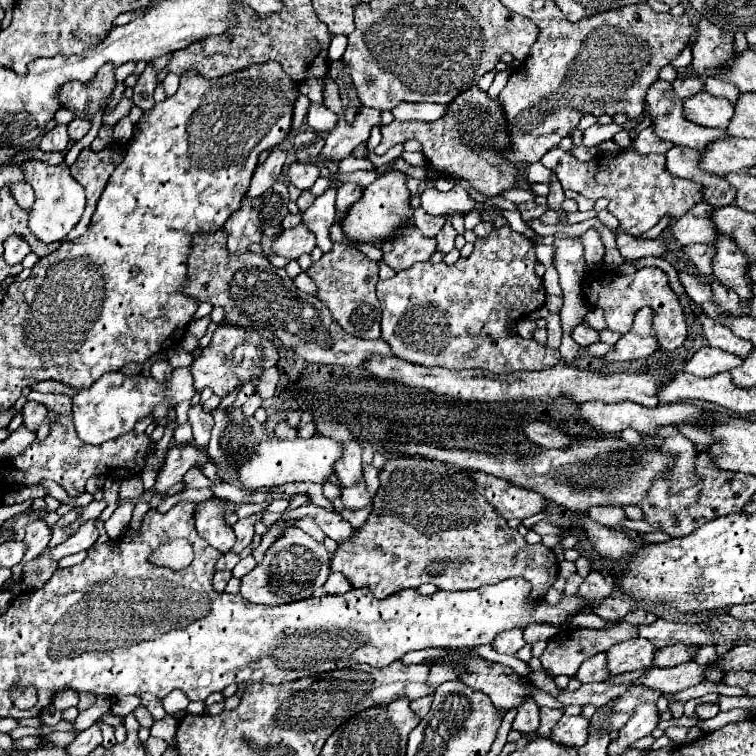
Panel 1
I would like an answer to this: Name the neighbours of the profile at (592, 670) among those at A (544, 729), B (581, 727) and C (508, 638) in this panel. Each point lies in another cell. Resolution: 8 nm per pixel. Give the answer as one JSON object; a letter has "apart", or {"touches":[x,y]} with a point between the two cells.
{"A":"apart","B":"apart","C":"apart"}

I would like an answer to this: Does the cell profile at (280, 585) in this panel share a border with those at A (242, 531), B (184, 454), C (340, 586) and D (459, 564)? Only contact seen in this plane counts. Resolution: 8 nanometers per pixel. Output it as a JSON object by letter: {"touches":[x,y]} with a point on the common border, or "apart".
{"A":"apart","B":"apart","C":{"touches":[321,585]},"D":{"touches":[329,564]}}

